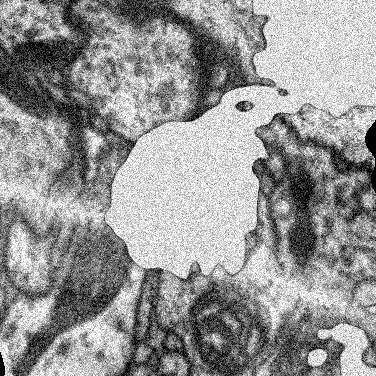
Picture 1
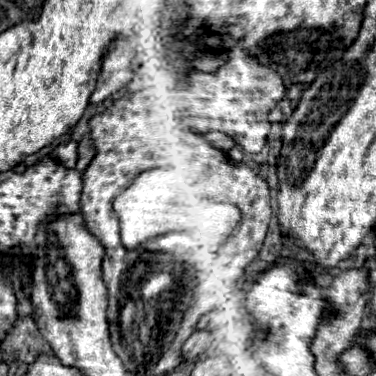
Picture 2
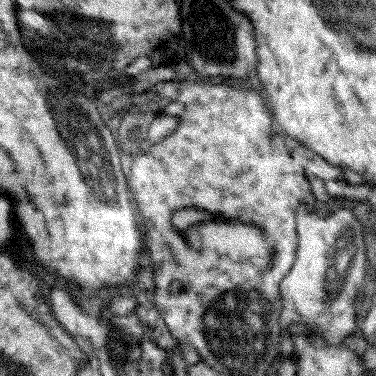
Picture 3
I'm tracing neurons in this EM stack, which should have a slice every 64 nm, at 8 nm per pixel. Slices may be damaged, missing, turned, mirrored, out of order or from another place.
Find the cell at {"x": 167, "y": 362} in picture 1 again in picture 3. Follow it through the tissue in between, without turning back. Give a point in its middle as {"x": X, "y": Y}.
{"x": 202, "y": 373}

